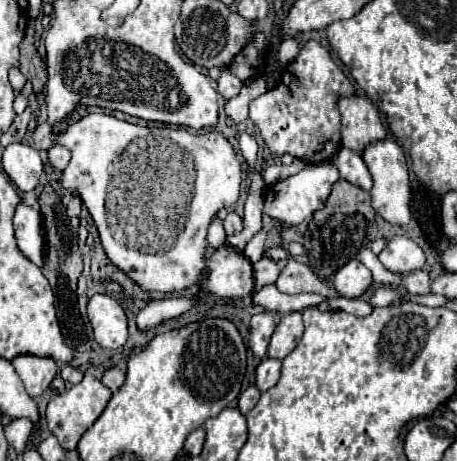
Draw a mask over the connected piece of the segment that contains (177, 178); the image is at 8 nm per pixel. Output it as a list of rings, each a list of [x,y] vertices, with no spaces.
[[[101,112],[87,114],[69,124],[67,130],[53,130],[49,122],[41,122],[33,130],[33,148],[47,150],[47,146],[61,144],[71,152],[71,164],[59,174],[57,182],[79,194],[99,230],[99,238],[107,258],[123,270],[137,286],[147,292],[181,292],[193,284],[203,286],[205,292],[217,298],[245,298],[253,294],[251,262],[235,248],[219,250],[219,258],[205,258],[207,228],[217,212],[233,206],[239,198],[241,162],[233,146],[217,130],[191,131],[184,127],[149,128],[145,124],[131,124]]]

